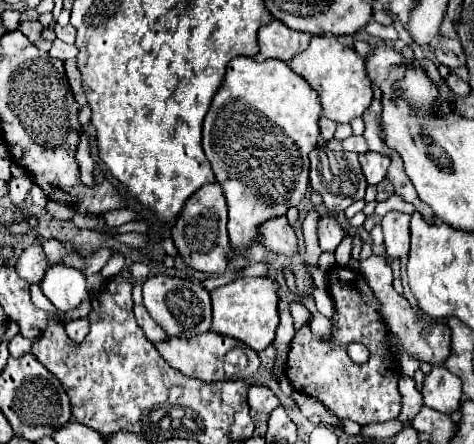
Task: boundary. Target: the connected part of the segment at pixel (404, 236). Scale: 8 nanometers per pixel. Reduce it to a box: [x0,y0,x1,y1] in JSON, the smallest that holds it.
[383,212,409,258]

